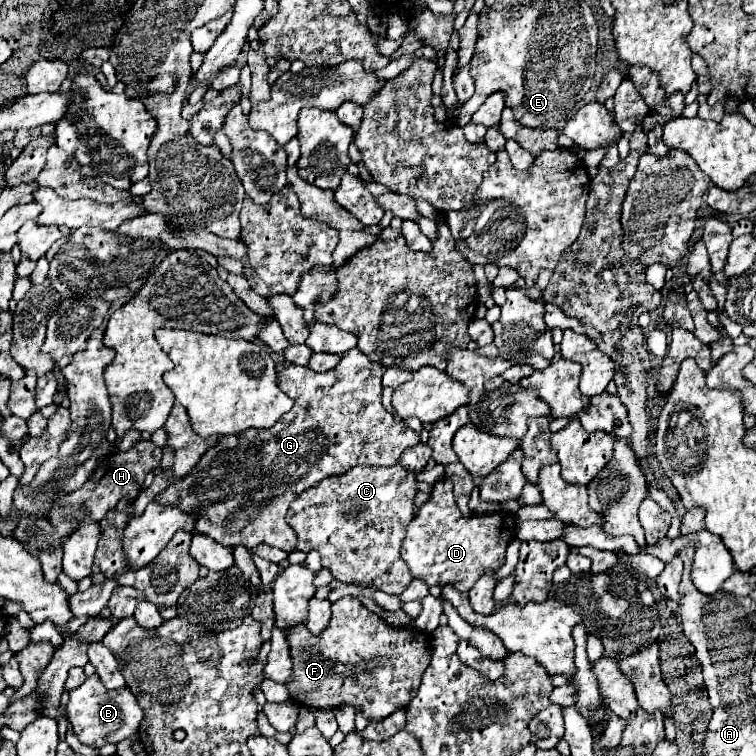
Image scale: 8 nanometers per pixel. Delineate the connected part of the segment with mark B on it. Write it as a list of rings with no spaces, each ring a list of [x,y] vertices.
[[[92,675],[78,689],[70,691],[68,717],[72,721],[72,727],[74,727],[74,733],[78,735],[78,739],[96,749],[106,743],[112,743],[112,741],[118,743],[126,737],[132,737],[138,731],[138,725],[142,721],[142,709],[138,707],[138,701],[128,687],[108,691],[102,685],[100,677]]]

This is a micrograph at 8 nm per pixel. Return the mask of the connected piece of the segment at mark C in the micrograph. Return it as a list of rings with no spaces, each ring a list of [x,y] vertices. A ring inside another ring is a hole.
[[[400,463],[392,467],[354,467],[348,473],[326,477],[314,487],[302,491],[290,505],[286,521],[298,537],[298,551],[318,551],[322,557],[322,567],[340,583],[354,583],[364,587],[374,587],[378,591],[400,595],[412,583],[412,573],[400,557],[402,539],[406,527],[414,517],[414,495],[416,495],[416,473],[410,473]]]

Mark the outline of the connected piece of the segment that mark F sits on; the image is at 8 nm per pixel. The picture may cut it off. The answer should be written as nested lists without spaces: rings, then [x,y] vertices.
[[[342,597],[338,599],[334,605],[332,605],[332,619],[330,619],[330,625],[328,629],[320,635],[320,637],[314,637],[306,627],[298,625],[298,629],[290,629],[288,633],[288,641],[290,641],[290,653],[292,653],[292,661],[294,661],[294,677],[290,683],[286,683],[288,691],[290,691],[290,697],[304,705],[304,707],[310,707],[310,709],[334,709],[338,705],[352,705],[352,707],[360,707],[366,715],[368,721],[382,721],[386,719],[388,715],[392,715],[396,709],[400,707],[406,707],[410,703],[410,699],[414,697],[414,693],[418,691],[418,685],[420,685],[420,679],[422,679],[422,673],[426,671],[426,667],[430,665],[430,649],[428,649],[428,643],[430,643],[430,637],[424,635],[422,631],[414,629],[414,627],[392,627],[388,623],[384,623],[384,619],[380,619],[376,613],[368,611],[364,605],[358,603],[358,599],[354,597]]]

